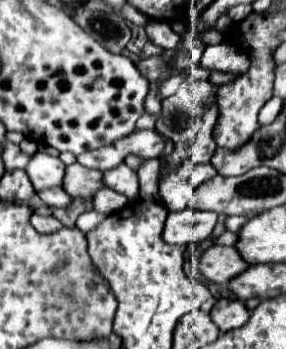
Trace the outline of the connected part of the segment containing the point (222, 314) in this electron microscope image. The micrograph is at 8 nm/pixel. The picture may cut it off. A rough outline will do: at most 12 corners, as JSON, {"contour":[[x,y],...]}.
{"contour":[[218,299],[210,317],[226,333],[248,321],[244,301]]}

